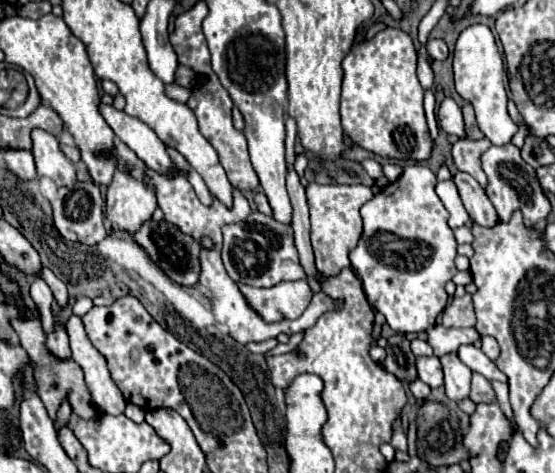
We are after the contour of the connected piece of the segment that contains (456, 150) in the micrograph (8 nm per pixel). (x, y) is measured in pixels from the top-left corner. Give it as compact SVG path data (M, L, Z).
M468 137L464 139L458 139L458 143L454 143L452 147L452 157L454 157L454 163L460 171L472 175L480 187L486 189L486 175L480 167L480 155L490 147L492 143L488 143L488 139L482 139L482 141L472 141Z

